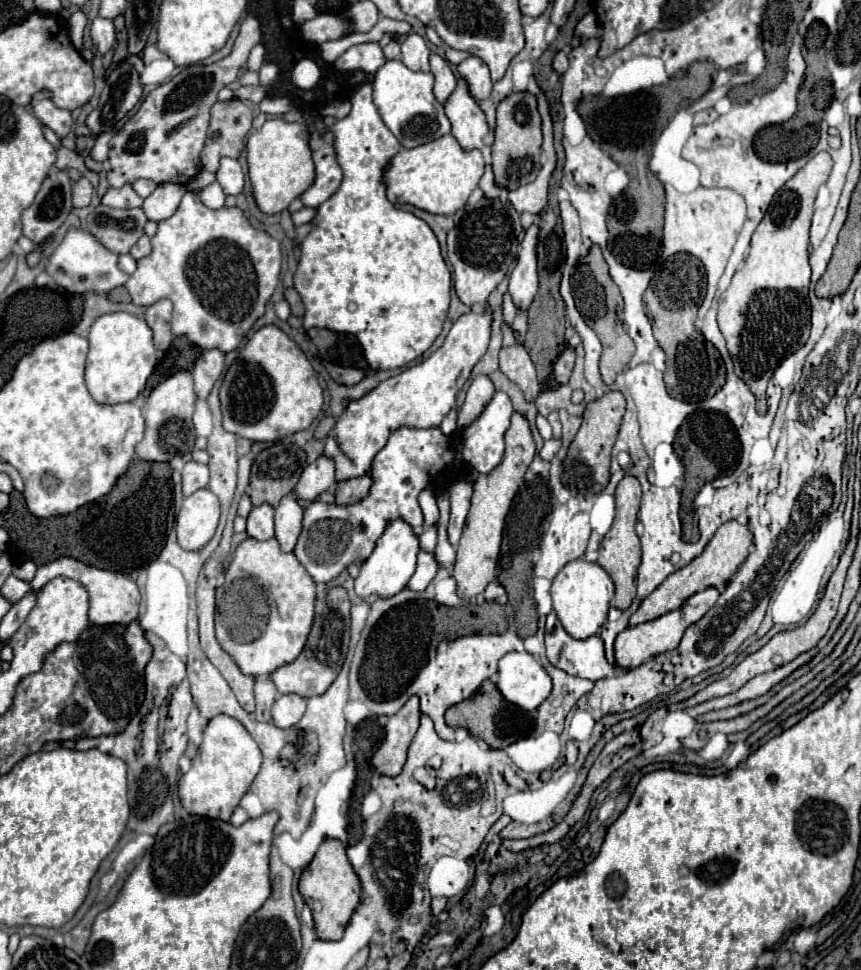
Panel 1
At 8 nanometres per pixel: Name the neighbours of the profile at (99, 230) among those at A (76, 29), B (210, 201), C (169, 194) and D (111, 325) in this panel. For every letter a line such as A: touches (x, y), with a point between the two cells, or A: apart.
A: apart
B: apart
C: touches (144, 213)
D: apart

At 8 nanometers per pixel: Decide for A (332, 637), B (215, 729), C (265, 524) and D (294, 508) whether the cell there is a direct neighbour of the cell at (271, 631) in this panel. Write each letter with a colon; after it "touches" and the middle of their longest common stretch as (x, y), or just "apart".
A: touches (306, 640)
B: apart
C: touches (260, 539)
D: touches (280, 546)

